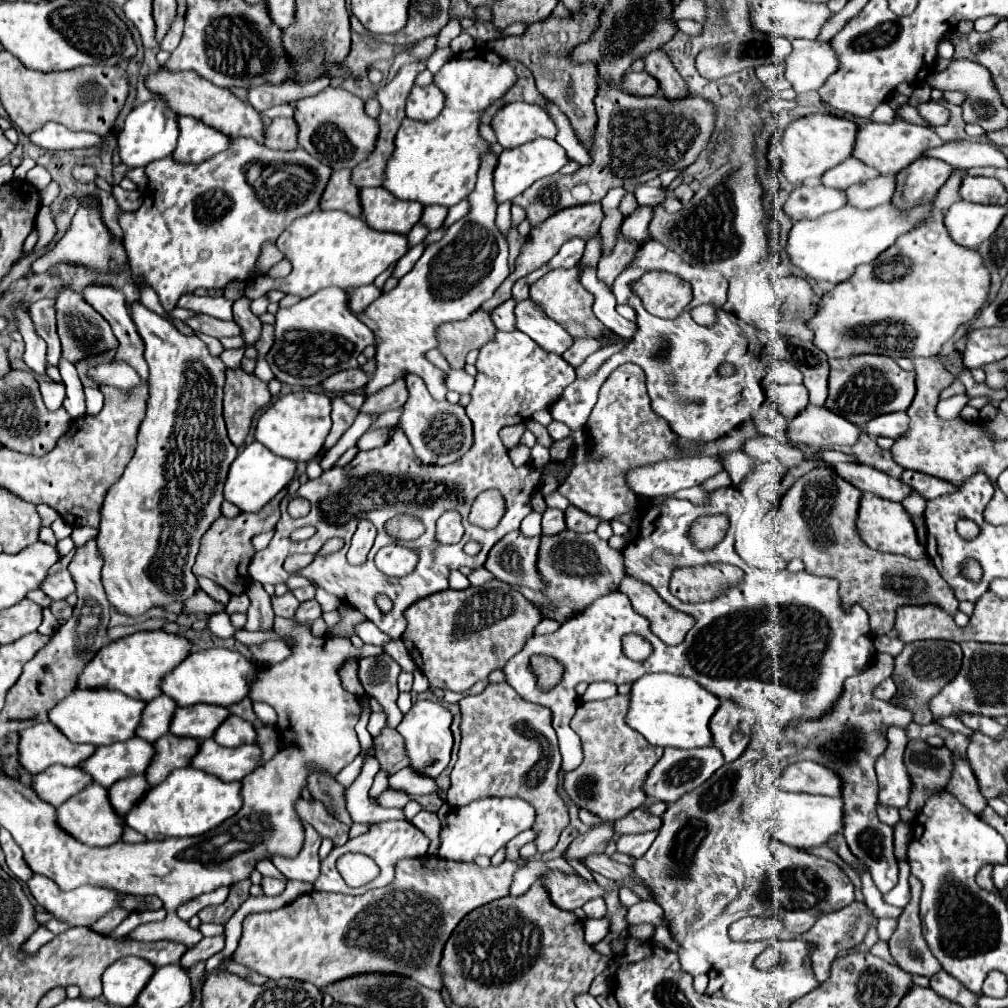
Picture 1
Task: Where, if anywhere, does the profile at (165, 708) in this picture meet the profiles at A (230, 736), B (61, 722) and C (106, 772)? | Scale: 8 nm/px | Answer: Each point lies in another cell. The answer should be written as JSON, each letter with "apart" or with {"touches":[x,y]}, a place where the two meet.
{"A":"apart","B":{"touches":[140,719]},"C":{"touches":[142,739]}}

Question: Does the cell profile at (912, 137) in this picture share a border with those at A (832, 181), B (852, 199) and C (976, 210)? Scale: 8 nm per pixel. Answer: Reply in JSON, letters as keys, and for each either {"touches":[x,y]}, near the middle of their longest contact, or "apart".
{"A":{"touches":[866,164]},"B":{"touches":[887,174]},"C":"apart"}

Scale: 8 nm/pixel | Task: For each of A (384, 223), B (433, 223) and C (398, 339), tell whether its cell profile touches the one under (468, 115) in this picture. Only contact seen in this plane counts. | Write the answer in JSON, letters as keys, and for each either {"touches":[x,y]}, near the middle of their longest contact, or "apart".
{"A":{"touches":[401,199]},"B":{"touches":[437,204]},"C":{"touches":[477,172]}}

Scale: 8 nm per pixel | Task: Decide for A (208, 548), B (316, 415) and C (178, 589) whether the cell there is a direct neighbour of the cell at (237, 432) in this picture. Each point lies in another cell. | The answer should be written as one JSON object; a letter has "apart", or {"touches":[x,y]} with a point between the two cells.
{"A":"apart","B":{"touches":[264,407]},"C":{"touches":[222,413]}}

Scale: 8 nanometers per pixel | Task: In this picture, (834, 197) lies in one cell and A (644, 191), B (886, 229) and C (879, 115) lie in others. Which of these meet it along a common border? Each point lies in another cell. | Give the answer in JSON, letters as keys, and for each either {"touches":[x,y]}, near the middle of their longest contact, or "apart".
{"A":"apart","B":{"touches":[830,211]},"C":"apart"}

